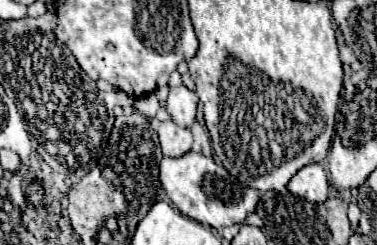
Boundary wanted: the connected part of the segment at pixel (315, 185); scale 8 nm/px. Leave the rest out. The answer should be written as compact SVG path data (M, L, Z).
M319 163L307 165L303 169L299 169L291 183L287 185L287 189L297 195L303 197L311 203L323 203L327 199L329 193L329 181L327 181L327 173Z

